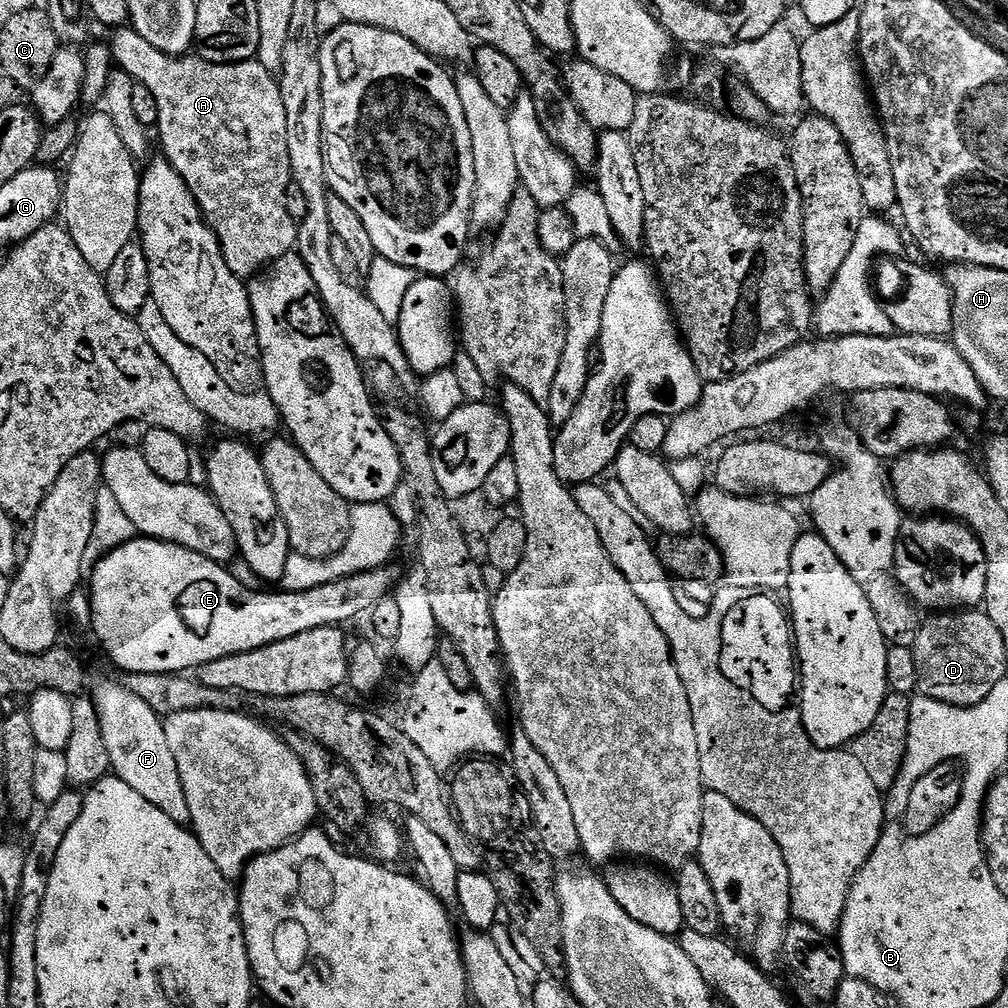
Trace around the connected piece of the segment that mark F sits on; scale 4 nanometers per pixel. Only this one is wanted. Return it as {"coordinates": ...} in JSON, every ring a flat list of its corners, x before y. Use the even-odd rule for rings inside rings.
{"coordinates":[[119,679,104,680,90,693,90,699,96,706,96,713,102,726,102,742,106,742,106,754,110,754,111,771,119,780,126,782,126,786,138,790,146,802,158,806,162,814,174,818,174,822,188,826,191,825,190,808,186,806,186,790,182,790,182,778,178,778,178,765,174,763,174,754,170,751,170,742,166,742,164,720,138,694,124,687]]}

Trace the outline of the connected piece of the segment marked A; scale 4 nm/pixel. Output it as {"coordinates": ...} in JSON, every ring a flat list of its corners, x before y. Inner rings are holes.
{"coordinates":[[130,26,113,28,107,35,106,43,112,50,112,59,118,65,119,71,130,74,137,85,144,87,145,84,148,87,148,92,156,103,156,128,160,131,160,148,164,151,161,152,163,159,168,160,174,170,178,170,182,182,186,182,190,194,194,194,200,213,204,215,205,222,211,226,212,233,218,238,220,249,226,258,226,266,230,266,230,270,238,277,252,278,287,252,293,251,296,247,298,224,295,219,292,221,292,212,288,209,288,188,290,192,292,167,290,166,290,150,286,146,286,106,282,106,279,79,255,58,243,60,237,64,219,64,204,60,198,54,168,56,162,50,150,46,150,42,146,42,146,38,139,36]]}

